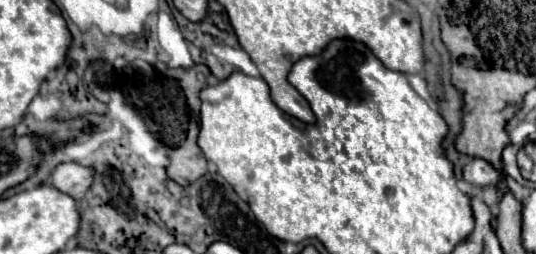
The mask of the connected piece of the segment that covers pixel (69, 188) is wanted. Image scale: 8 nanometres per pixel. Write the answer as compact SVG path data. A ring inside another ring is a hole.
M61 163L51 173L51 183L67 195L83 199L89 191L89 185L93 185L93 167L85 167L79 163Z

